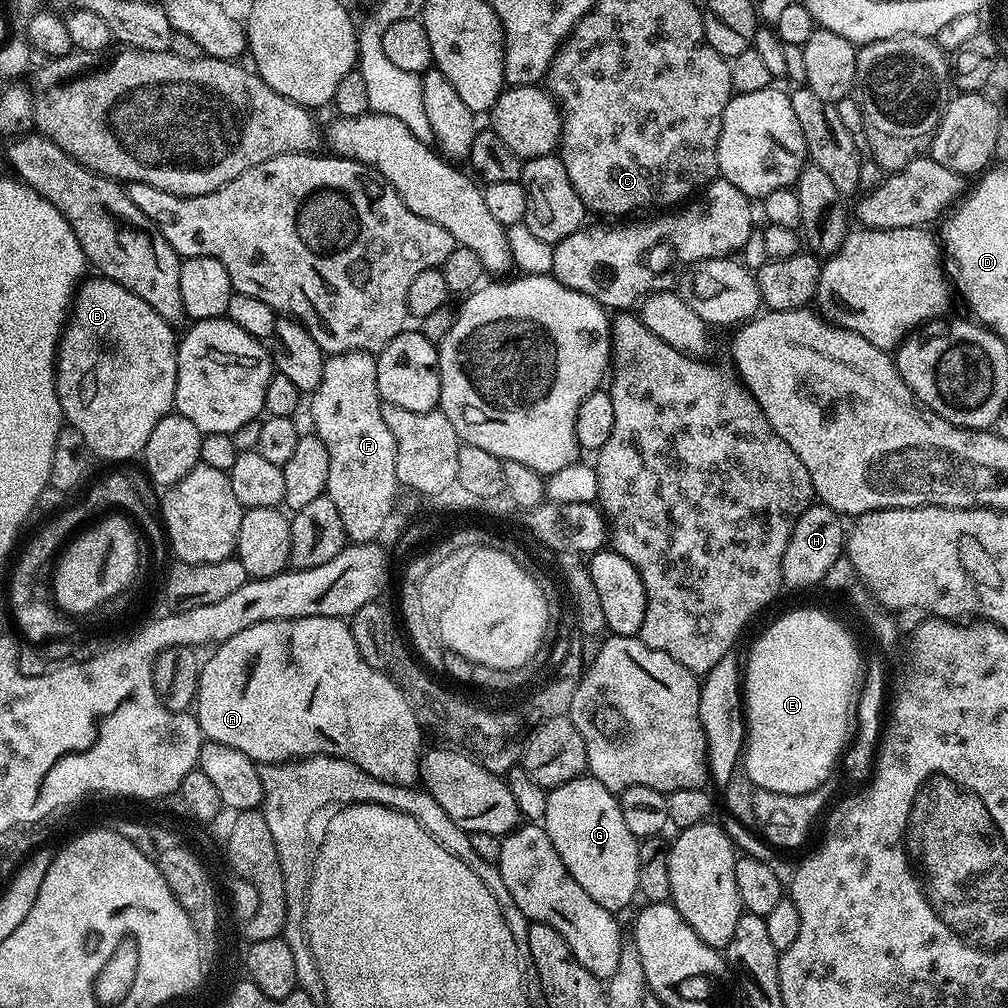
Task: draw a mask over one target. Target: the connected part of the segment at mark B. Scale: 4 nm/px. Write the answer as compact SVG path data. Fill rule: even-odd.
M95 278L96 280L85 279L83 283L75 289L74 299L70 304L70 311L66 316L66 323L60 334L60 342L56 345L56 393L60 409L64 415L67 427L78 430L82 438L86 438L86 446L92 451L93 457L104 460L128 460L131 456L139 457L146 446L146 438L150 438L154 426L162 422L162 418L173 411L176 403L176 349L178 347L178 336L173 325L168 324L157 314L138 294L131 292L129 288L123 288L118 282Z

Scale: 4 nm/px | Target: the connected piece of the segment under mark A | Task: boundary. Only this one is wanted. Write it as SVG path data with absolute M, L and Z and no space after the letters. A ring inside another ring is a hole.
M307 616L293 620L271 620L258 622L250 626L250 630L242 630L242 634L234 634L234 638L224 641L215 649L216 652L209 660L203 661L200 669L200 681L196 687L196 702L194 715L200 723L205 741L213 740L222 746L230 746L234 750L242 750L257 765L278 764L303 758L305 756L336 756L340 760L348 760L354 766L366 770L374 778L387 784L402 784L412 786L421 779L420 766L422 763L422 747L420 736L422 729L416 720L414 710L408 705L404 692L399 689L388 674L379 668L370 667L358 654L358 646L354 646L354 634L351 627L339 616Z

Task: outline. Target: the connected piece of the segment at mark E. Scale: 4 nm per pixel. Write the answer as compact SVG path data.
M796 608L785 616L780 616L752 644L752 653L748 656L748 668L742 672L742 700L746 705L746 751L742 756L742 772L756 783L757 789L778 794L806 794L818 786L829 783L828 775L832 767L841 759L846 745L850 740L850 717L854 712L854 697L862 680L862 657L852 641L852 636L832 616L819 612L816 608Z

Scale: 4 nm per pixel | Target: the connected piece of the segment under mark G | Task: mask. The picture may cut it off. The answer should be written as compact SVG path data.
M585 774L548 792L542 826L566 870L606 910L619 913L638 893L638 837L630 834L617 793Z

